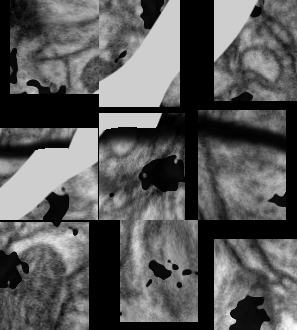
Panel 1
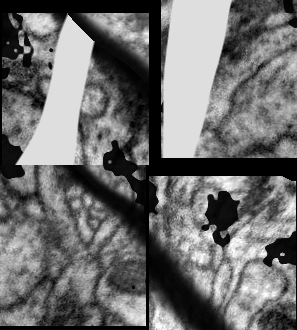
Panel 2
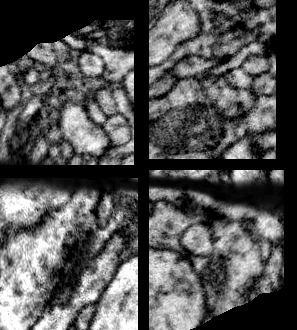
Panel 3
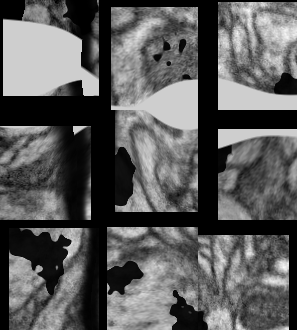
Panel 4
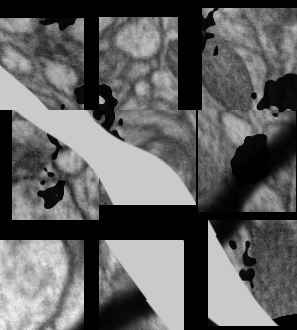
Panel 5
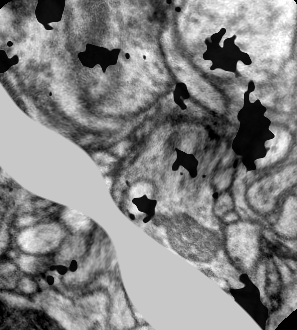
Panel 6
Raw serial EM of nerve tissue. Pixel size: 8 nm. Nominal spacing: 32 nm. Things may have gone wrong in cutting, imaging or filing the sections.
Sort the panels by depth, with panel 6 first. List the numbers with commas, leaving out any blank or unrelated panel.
6, 1, 5, 3, 2, 4

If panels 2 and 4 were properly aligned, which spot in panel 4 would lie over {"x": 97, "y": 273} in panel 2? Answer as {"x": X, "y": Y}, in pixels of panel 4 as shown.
{"x": 231, "y": 312}

